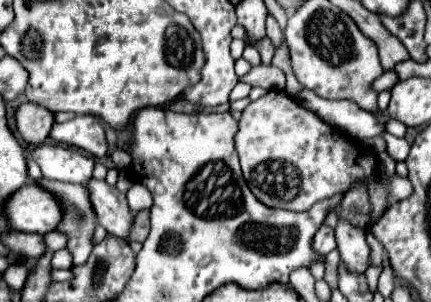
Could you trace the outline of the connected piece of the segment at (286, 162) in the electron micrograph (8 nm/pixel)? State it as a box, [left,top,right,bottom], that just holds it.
[235,90,411,220]

